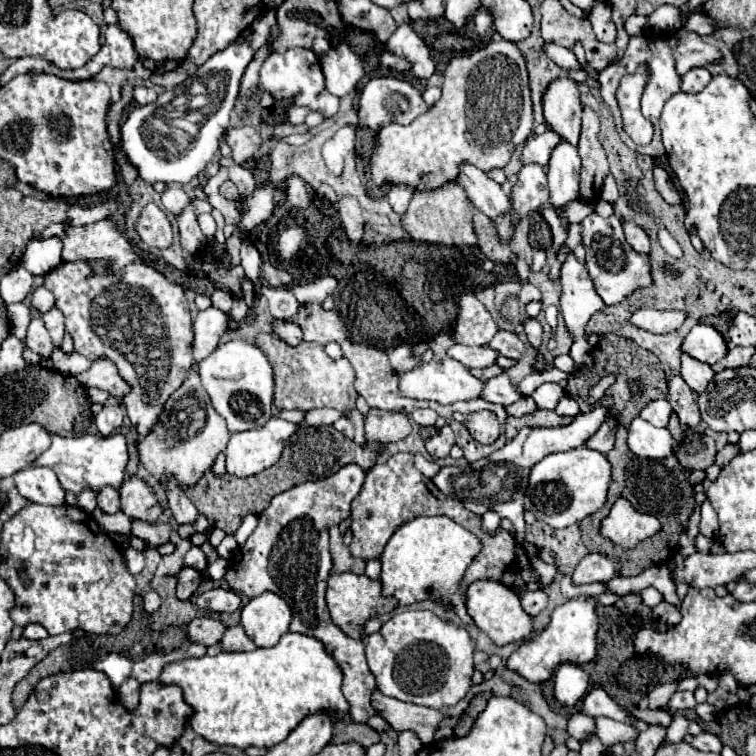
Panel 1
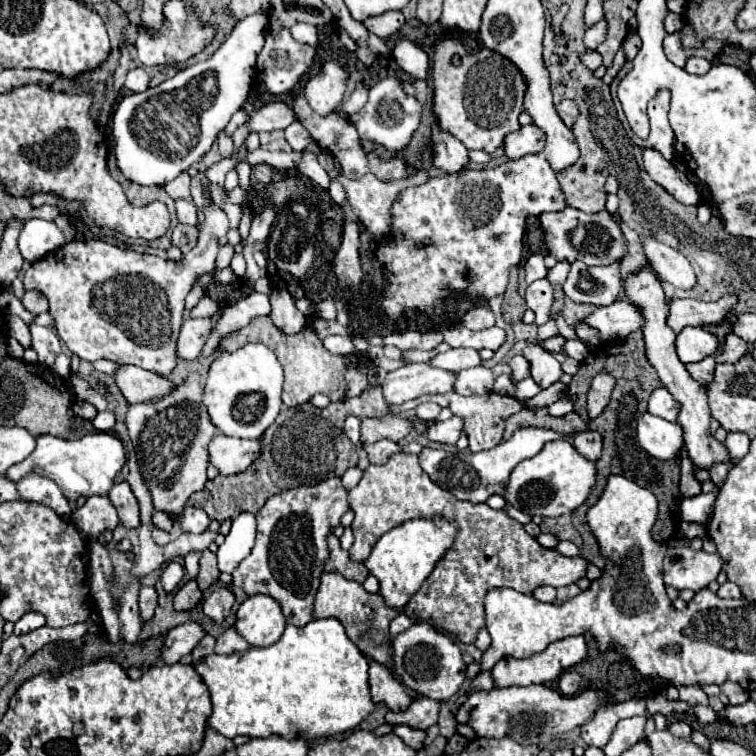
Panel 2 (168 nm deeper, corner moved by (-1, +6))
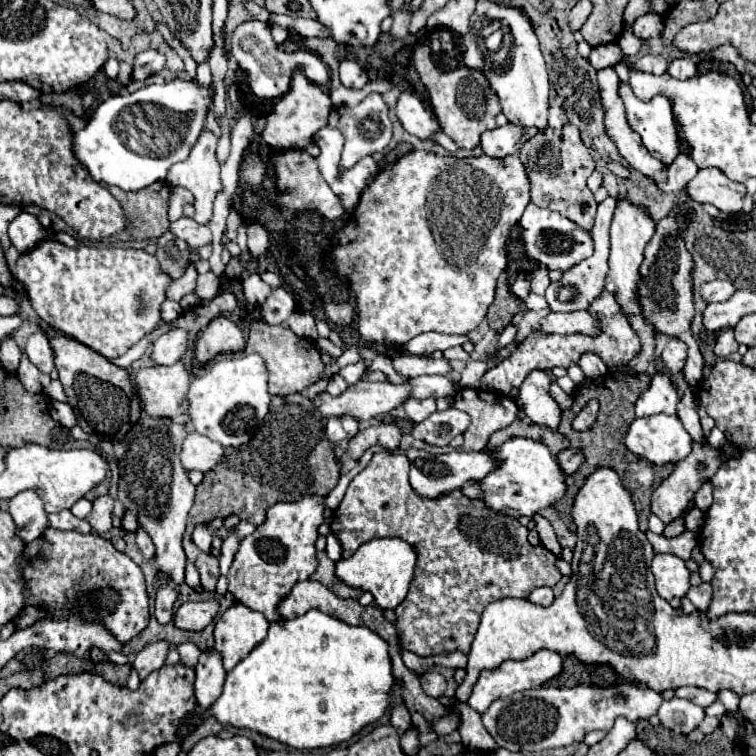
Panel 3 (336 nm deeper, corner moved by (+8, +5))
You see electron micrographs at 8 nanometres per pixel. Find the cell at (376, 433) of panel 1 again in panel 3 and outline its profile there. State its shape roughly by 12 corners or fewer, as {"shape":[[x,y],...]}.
{"shape":[[398,425],[366,427],[350,439],[348,453],[360,459],[374,445],[396,449]]}

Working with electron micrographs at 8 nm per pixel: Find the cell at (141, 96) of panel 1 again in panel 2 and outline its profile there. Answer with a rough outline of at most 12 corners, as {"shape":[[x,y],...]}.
{"shape":[[143,68],[129,70],[125,88],[145,92],[149,76]]}

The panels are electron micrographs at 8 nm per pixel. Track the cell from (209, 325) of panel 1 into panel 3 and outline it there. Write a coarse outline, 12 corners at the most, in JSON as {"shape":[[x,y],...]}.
{"shape":[[172,329],[154,343],[156,365],[184,357],[188,331]]}

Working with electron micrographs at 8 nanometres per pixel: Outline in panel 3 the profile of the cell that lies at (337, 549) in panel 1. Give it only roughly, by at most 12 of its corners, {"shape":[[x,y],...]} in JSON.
{"shape":[[320,551],[318,569],[312,573],[338,597],[358,599],[360,589],[344,585],[336,577],[336,565]]}

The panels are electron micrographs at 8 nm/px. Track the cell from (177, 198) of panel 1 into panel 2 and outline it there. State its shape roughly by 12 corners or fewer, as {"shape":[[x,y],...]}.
{"shape":[[175,200],[181,224],[197,226],[197,206]]}

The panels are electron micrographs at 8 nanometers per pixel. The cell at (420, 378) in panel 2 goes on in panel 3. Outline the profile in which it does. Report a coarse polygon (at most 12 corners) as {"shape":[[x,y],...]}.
{"shape":[[358,381],[340,397],[324,393],[326,417],[368,421],[410,397],[410,383]]}

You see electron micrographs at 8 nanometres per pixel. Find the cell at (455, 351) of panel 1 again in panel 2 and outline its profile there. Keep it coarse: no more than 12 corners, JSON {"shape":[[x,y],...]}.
{"shape":[[453,348],[429,360],[431,366],[459,372],[481,364],[473,348]]}

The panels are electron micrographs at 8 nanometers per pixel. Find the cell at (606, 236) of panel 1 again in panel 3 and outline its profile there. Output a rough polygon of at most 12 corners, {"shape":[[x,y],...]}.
{"shape":[[530,203],[526,255],[566,271],[594,251],[590,233]]}

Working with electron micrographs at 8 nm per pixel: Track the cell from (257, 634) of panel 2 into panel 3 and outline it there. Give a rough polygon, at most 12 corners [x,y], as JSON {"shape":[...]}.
{"shape":[[240,603],[220,615],[214,649],[226,671],[264,641],[270,623]]}

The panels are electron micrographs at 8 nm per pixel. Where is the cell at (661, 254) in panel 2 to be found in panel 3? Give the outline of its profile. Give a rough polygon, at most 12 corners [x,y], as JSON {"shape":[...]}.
{"shape":[[730,281],[704,283],[704,301],[726,301],[736,291]]}

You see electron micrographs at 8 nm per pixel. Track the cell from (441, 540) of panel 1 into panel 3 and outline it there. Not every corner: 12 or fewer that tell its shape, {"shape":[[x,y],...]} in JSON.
{"shape":[[370,539],[336,575],[394,609],[408,595],[416,547]]}

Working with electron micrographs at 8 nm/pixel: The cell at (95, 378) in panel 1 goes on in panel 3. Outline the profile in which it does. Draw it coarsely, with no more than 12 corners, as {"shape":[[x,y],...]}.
{"shape":[[184,363],[130,373],[142,409],[188,421]]}

